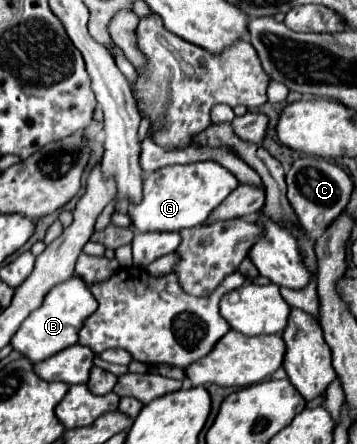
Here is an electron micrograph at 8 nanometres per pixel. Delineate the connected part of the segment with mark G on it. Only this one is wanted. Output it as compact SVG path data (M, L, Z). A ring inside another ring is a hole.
M194 162L194 164L174 164L164 166L158 172L152 172L144 180L144 198L138 208L130 208L130 218L136 230L140 232L178 232L182 228L192 228L202 224L210 214L210 208L216 208L234 188L238 186L236 176L218 162Z

